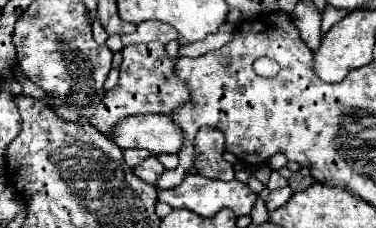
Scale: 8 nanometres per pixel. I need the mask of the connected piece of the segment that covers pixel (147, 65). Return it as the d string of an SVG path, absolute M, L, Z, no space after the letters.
M161 42L125 46L119 70L121 76L117 88L105 94L91 118L91 124L105 136L111 136L117 122L121 122L123 118L139 114L171 114L175 108L183 106L191 98L187 84L181 82L181 78L177 78L175 58L171 58L165 52L165 44Z

